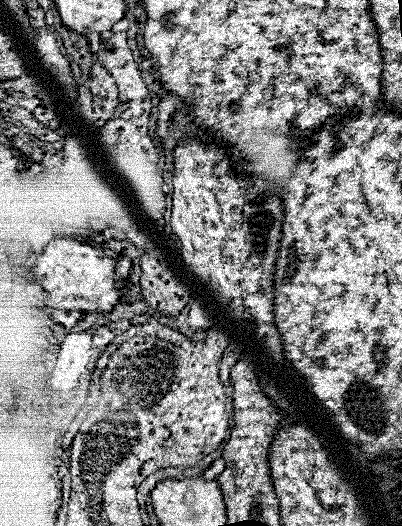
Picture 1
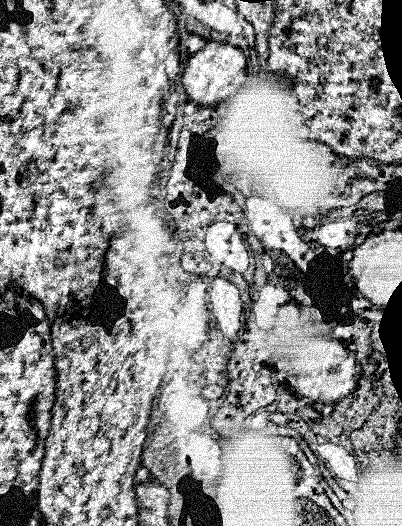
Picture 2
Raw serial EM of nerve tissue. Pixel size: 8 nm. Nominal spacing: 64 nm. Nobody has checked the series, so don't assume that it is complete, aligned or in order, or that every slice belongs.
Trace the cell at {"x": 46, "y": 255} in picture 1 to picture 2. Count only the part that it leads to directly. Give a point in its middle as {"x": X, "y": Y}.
{"x": 320, "y": 369}

